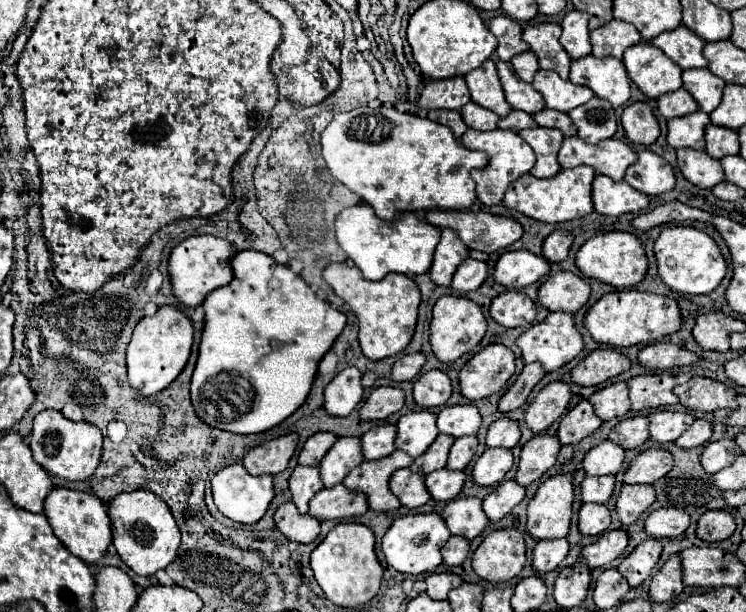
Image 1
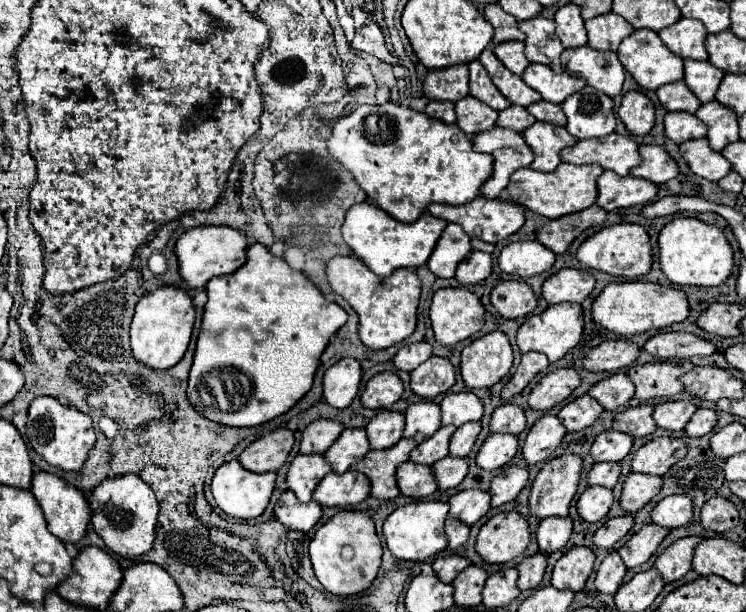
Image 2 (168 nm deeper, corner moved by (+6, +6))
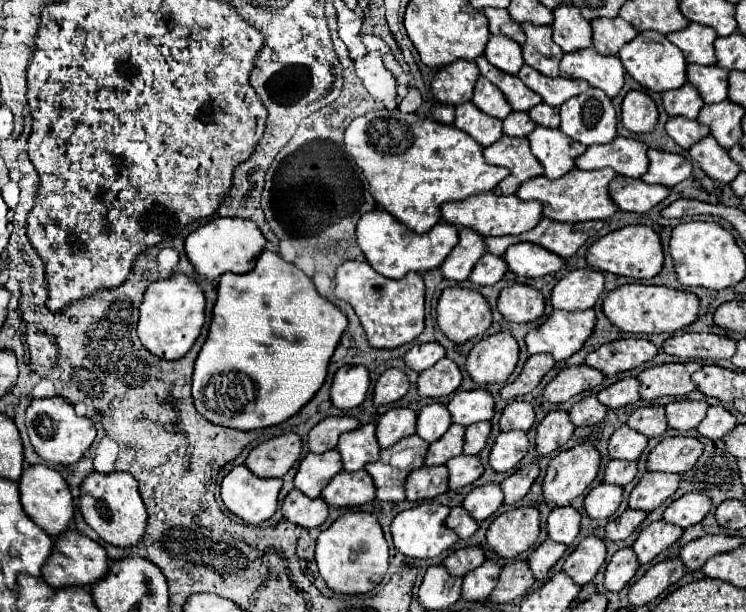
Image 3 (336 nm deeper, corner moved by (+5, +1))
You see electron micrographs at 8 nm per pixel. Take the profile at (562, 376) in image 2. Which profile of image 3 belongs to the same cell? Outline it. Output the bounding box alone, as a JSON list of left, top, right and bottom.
[543,365,603,403]

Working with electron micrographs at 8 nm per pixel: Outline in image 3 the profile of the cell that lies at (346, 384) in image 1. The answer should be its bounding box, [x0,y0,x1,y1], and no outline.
[331,365,369,409]

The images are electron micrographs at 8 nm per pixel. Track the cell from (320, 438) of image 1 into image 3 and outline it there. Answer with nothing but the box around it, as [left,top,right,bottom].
[307,417,359,453]

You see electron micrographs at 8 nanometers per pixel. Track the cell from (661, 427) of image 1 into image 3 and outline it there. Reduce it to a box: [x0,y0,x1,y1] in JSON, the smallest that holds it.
[665,399,709,431]

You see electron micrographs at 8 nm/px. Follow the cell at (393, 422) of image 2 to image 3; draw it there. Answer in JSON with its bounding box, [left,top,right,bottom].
[377,407,417,449]

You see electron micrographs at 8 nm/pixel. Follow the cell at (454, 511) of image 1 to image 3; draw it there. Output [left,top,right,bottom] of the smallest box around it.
[463,483,503,523]

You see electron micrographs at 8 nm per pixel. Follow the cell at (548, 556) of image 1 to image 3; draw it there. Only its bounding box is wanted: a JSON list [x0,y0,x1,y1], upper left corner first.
[547,507,581,545]

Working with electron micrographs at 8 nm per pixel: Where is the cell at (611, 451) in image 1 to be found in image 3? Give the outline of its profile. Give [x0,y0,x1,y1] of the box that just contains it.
[607,425,647,461]

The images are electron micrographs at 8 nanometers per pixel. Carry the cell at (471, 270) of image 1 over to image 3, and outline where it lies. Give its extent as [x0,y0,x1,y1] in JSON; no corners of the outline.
[469,253,507,285]

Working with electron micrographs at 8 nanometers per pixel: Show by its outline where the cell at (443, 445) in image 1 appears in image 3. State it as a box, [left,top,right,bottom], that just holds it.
[425,425,465,465]

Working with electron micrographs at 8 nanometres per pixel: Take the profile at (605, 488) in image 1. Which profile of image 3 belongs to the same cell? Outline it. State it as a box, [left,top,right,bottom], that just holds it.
[603,461,637,485]

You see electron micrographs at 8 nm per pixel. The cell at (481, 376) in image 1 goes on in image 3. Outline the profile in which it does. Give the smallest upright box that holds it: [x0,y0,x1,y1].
[465,331,519,385]

